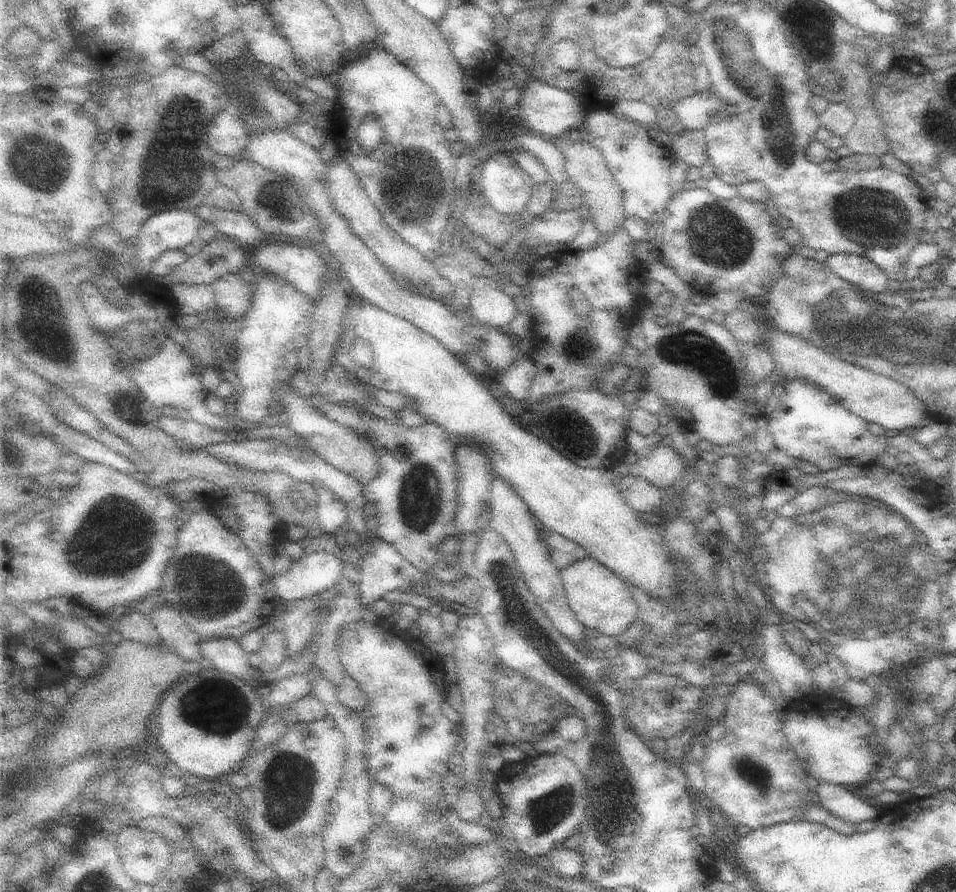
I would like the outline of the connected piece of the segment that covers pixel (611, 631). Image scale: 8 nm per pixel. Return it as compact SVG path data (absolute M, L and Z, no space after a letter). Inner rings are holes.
M588 556L561 571L566 598L576 618L587 628L600 634L620 636L638 620L638 606L627 583L613 570Z

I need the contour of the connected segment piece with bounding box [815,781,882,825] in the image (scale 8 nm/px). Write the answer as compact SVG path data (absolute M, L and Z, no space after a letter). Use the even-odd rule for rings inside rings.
M819 781L815 788L821 806L842 820L848 820L857 825L864 820L877 821L879 819L882 809L866 804L846 789L847 787L842 785Z

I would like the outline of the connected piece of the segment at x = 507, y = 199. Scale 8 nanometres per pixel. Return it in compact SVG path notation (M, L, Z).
M505 150L490 154L479 170L482 194L502 214L525 215L534 179Z

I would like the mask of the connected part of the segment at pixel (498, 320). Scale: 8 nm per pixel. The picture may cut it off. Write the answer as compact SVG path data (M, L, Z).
M478 277L470 296L470 314L475 322L508 330L518 307L513 297L498 288L495 278Z

